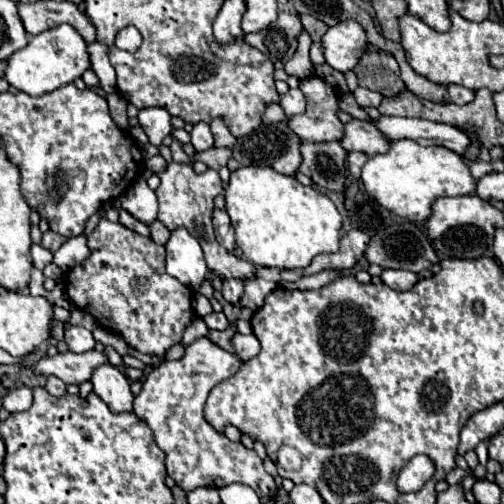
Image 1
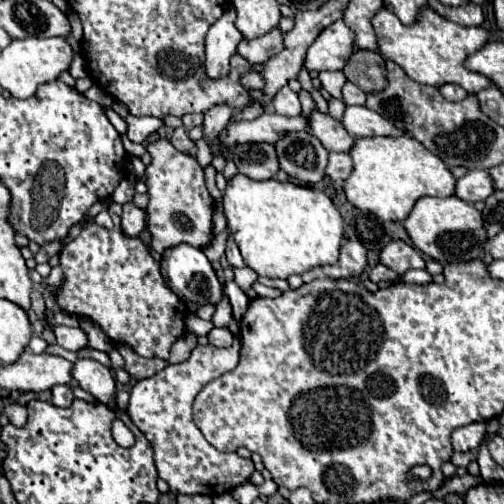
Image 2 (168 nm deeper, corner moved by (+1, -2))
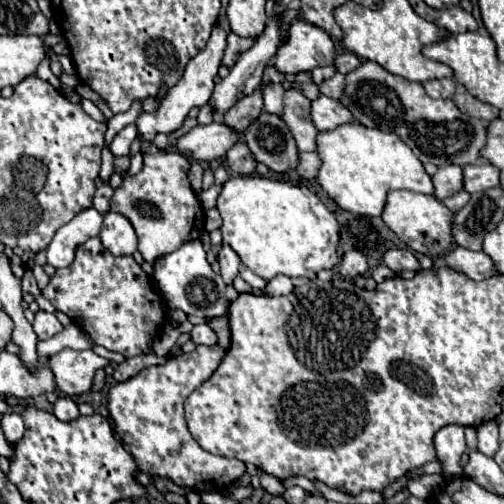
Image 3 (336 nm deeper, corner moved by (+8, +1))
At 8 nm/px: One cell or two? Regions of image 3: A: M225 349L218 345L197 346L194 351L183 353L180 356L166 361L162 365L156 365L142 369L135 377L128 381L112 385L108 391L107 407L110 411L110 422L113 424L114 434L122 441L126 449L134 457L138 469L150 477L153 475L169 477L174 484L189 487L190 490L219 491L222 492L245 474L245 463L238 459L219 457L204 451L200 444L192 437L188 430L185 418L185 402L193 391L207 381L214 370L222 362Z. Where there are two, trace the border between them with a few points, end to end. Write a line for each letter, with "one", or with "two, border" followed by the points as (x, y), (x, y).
A: one

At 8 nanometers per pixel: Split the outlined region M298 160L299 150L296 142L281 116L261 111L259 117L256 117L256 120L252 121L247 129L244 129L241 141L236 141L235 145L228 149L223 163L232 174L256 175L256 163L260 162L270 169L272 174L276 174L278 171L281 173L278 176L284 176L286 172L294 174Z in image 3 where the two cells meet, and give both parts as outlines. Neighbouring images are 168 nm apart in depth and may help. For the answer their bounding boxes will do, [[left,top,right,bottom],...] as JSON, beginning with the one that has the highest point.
[[241,111,299,174],[223,140,257,175]]

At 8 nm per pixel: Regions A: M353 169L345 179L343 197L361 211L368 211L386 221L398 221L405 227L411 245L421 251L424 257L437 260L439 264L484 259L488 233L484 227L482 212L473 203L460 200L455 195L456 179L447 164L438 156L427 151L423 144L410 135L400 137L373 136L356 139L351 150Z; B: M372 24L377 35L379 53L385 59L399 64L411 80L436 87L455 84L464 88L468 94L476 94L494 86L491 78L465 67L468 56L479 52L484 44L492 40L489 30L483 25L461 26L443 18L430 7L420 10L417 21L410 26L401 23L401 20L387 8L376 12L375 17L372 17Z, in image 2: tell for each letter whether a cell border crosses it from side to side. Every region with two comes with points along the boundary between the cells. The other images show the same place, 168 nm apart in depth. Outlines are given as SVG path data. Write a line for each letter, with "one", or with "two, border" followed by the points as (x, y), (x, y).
A: two, border (453, 196), (437, 197), (423, 195), (414, 203), (403, 223)
B: one

